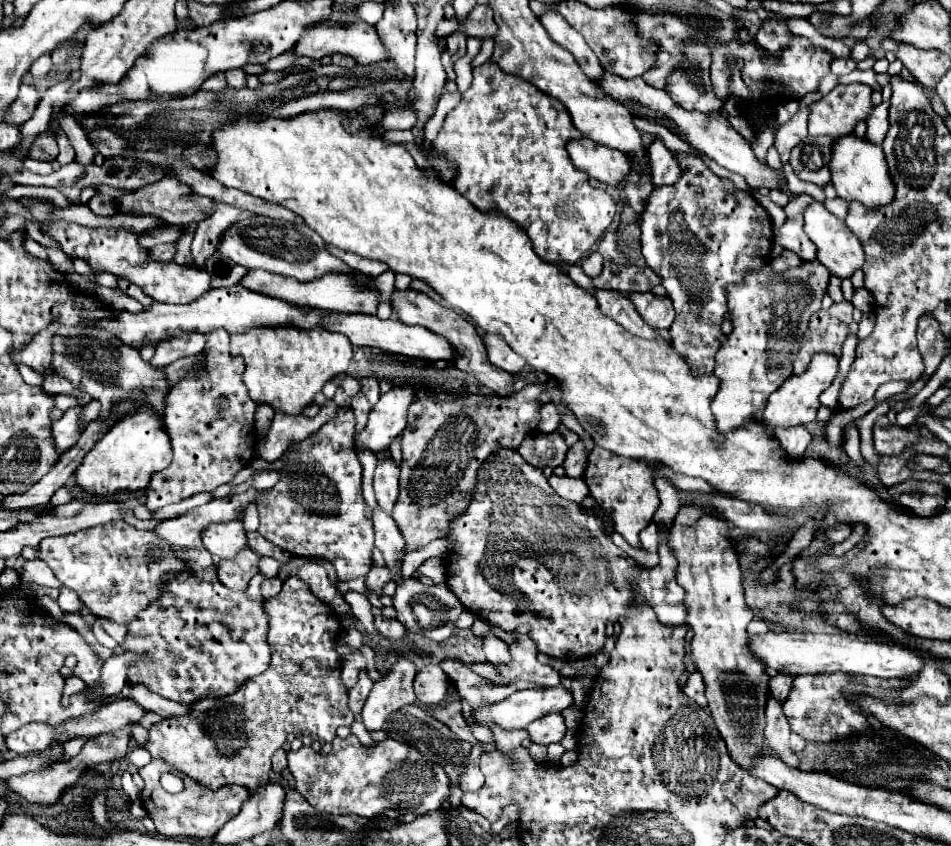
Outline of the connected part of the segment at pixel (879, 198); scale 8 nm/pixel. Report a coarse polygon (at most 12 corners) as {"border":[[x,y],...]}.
{"border":[[834,139],[832,185],[866,207],[894,199],[882,147]]}

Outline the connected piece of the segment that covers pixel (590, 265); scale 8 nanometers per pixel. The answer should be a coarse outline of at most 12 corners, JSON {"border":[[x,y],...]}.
{"border":[[590,253],[582,261],[588,277],[598,277],[602,271],[602,255]]}

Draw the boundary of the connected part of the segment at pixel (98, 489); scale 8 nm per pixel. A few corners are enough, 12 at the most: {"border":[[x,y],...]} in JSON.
{"border":[[142,405],[116,421],[76,471],[100,497],[146,489],[172,461]]}

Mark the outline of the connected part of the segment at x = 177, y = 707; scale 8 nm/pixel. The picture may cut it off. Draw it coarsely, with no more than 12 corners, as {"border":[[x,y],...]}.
{"border":[[126,683],[120,695],[138,701],[144,709],[166,717],[190,709]]}

